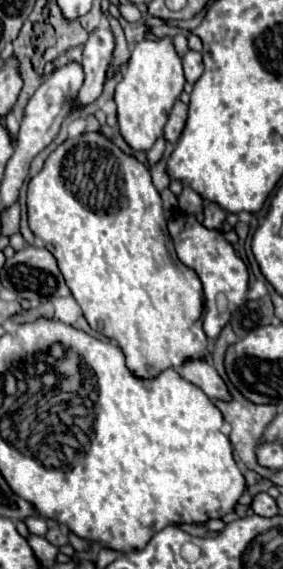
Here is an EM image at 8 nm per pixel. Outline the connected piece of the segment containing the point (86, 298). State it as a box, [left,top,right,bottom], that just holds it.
[26,132,206,378]

